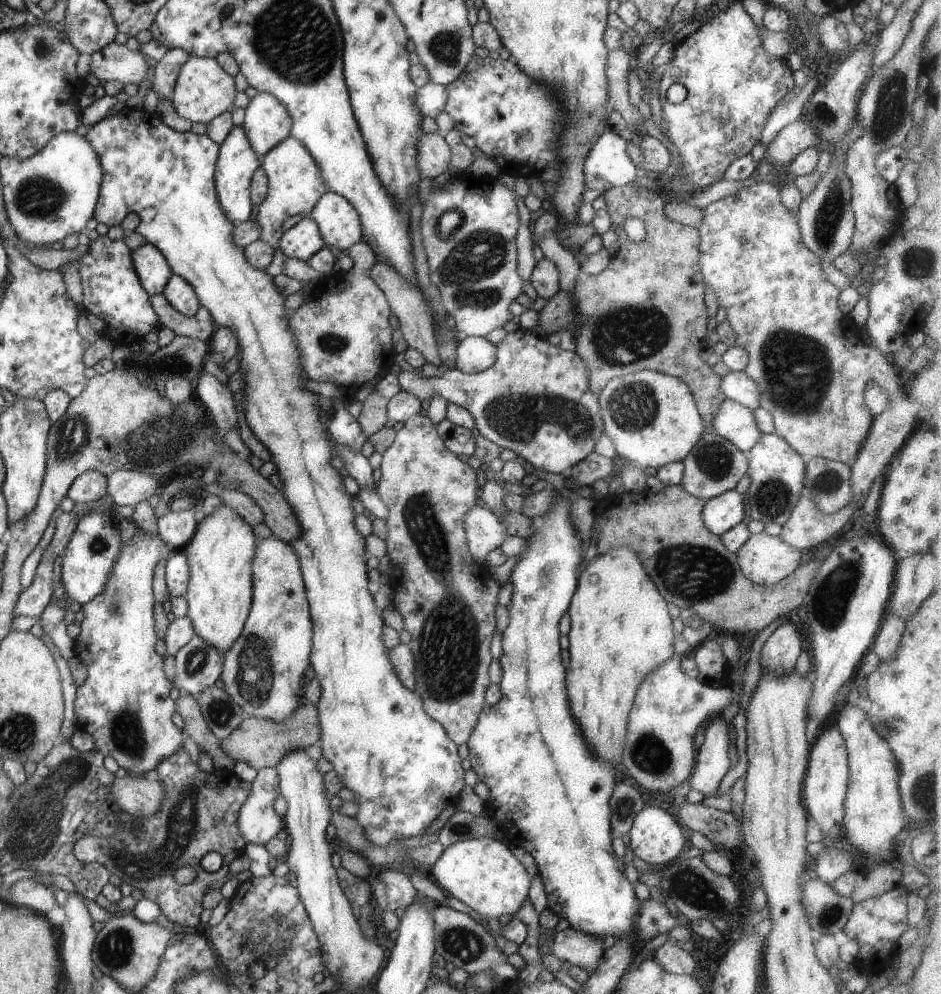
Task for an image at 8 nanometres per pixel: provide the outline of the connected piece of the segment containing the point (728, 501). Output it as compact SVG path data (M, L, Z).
M736 489L724 491L705 501L702 513L708 530L718 536L746 520L747 515L744 494L738 493Z

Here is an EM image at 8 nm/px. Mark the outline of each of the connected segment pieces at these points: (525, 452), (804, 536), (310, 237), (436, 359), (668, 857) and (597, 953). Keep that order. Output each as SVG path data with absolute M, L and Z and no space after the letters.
M521 328L508 333L496 345L496 362L480 373L462 373L449 369L440 377L426 378L410 370L401 369L398 381L402 392L416 396L420 402L441 396L448 404L456 404L468 410L476 420L479 434L494 442L501 449L512 450L523 462L530 462L535 468L556 474L578 464L588 453L594 451L594 444L604 433L604 420L600 412L597 394L588 391L588 368L574 351L564 351Z
M801 496L798 504L796 504L794 510L790 513L790 518L783 524L780 536L799 551L807 552L809 548L822 544L822 542L840 531L854 512L852 506L846 505L838 512L828 514L822 512L822 509L818 508L818 505L813 500Z
M310 216L294 224L282 234L278 242L282 253L292 259L308 261L326 246L316 222Z
M384 260L376 261L373 268L370 269L370 278L384 292L390 304L391 312L399 317L403 340L405 340L408 348L418 350L424 356L427 364L440 366L442 360L438 353L434 319L430 314L429 304L426 302L422 292L416 286L412 286L408 280L404 280L402 274L396 274L396 270L392 270L392 266L388 266Z
M647 806L636 815L626 840L638 858L661 867L684 852L686 833L687 829L666 810Z
M569 926L563 931L555 932L552 953L562 962L568 960L572 965L585 968L591 975L597 969L606 948L601 938Z

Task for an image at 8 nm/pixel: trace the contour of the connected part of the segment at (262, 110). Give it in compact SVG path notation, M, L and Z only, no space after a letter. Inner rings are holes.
M256 94L245 112L242 128L258 158L263 159L274 146L289 137L292 129L290 114L272 94Z

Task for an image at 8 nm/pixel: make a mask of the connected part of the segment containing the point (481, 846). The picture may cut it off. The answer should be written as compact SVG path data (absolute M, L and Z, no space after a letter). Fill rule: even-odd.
M476 837L455 842L445 847L443 853L431 868L438 884L452 894L454 898L464 902L486 919L499 918L502 914L515 914L520 905L528 897L530 876L518 858L510 851L510 845L494 837Z

